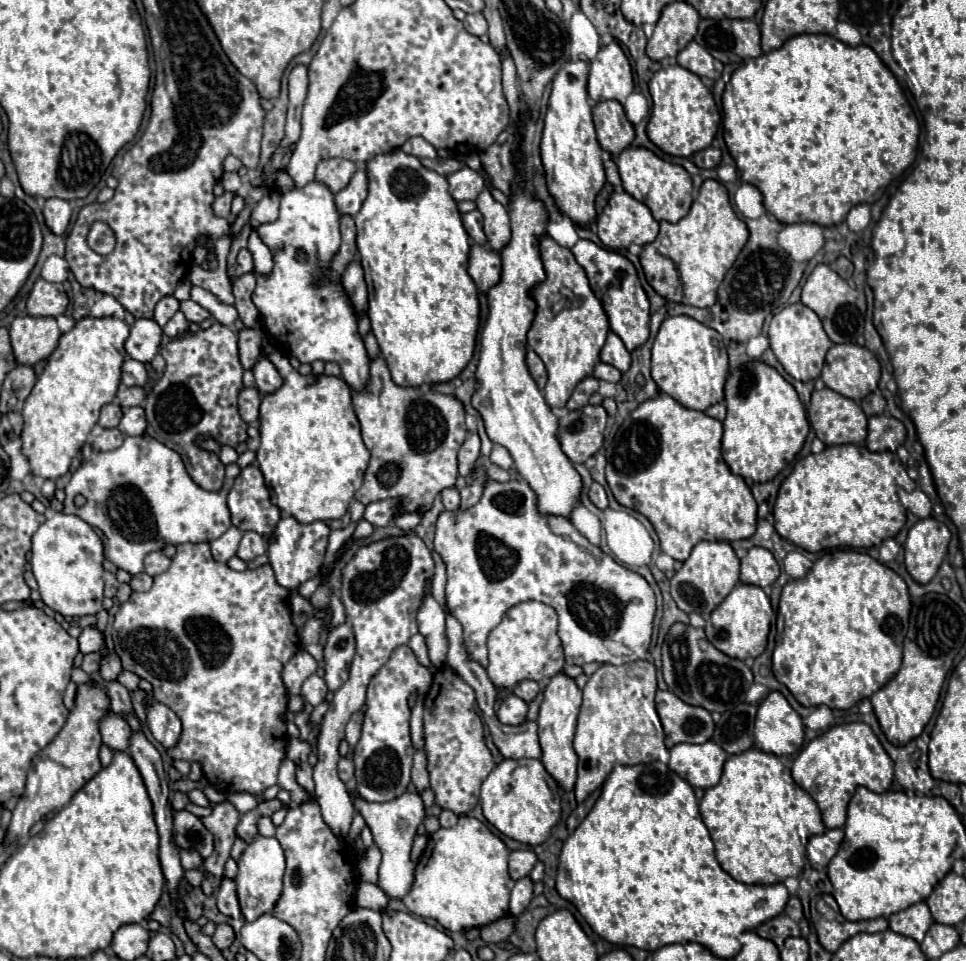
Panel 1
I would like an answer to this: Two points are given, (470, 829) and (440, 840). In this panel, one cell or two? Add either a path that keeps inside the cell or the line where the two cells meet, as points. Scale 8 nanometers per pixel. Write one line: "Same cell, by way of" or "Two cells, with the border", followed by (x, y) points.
Same cell, by way of (455, 837)

